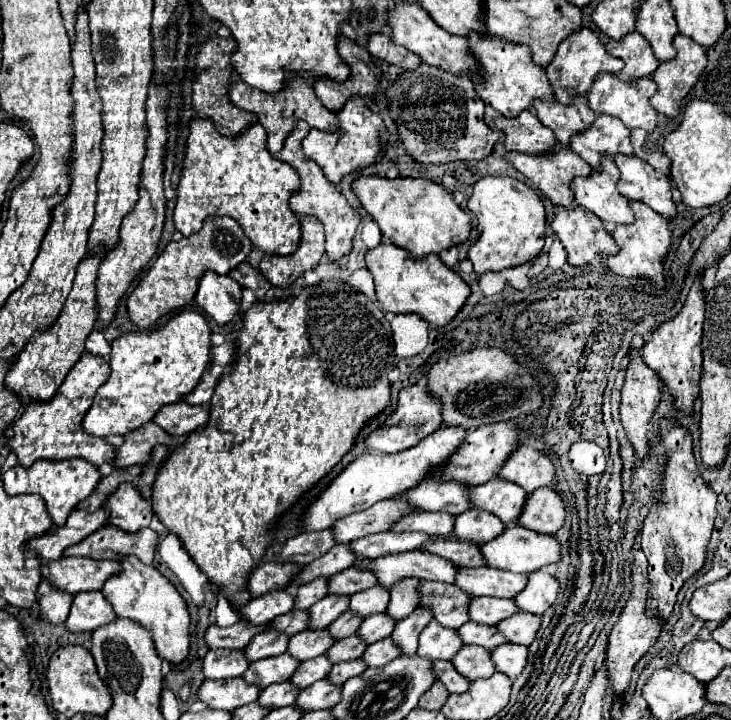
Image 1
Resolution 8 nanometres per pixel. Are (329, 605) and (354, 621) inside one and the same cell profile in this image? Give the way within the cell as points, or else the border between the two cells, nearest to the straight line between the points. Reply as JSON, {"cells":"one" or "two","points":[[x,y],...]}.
{"cells":"two","points":[[326,629],[330,624],[332,624],[334,620],[336,620],[336,618],[338,618],[338,616],[340,616],[340,614],[343,614],[347,611]]}

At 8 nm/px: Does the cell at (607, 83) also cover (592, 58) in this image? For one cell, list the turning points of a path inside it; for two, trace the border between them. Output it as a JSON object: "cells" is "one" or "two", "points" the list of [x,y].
{"cells":"two","points":[[587,95],[589,89],[591,88],[592,82],[594,81],[594,78],[600,72],[609,72],[617,75]]}

